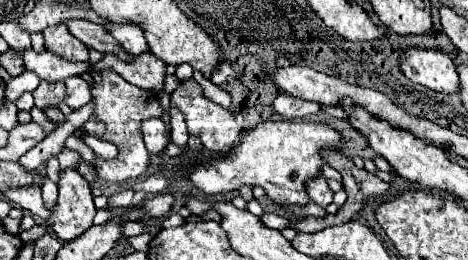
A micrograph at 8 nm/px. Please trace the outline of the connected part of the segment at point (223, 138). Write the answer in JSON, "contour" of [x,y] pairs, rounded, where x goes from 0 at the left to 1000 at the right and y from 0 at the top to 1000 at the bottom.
{"contour":[[[415,300],[389,315],[363,377],[368,377],[368,400],[376,400],[385,415],[385,431],[393,438],[397,477],[402,477],[402,508],[423,523],[444,577],[474,585],[474,577],[491,569],[509,538],[509,523],[517,515],[517,485],[504,469],[504,454],[487,423],[479,423],[474,408],[466,408],[453,385],[436,377],[432,338]]]}

